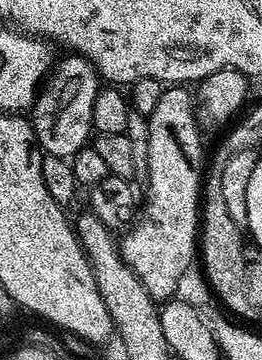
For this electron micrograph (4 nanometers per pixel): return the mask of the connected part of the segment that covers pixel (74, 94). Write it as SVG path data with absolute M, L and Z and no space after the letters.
M75 53L65 56L61 63L59 60L51 68L46 82L39 88L36 101L30 108L30 122L36 134L36 144L44 155L71 160L73 155L89 146L93 138L94 97L98 97L102 80L86 57Z

